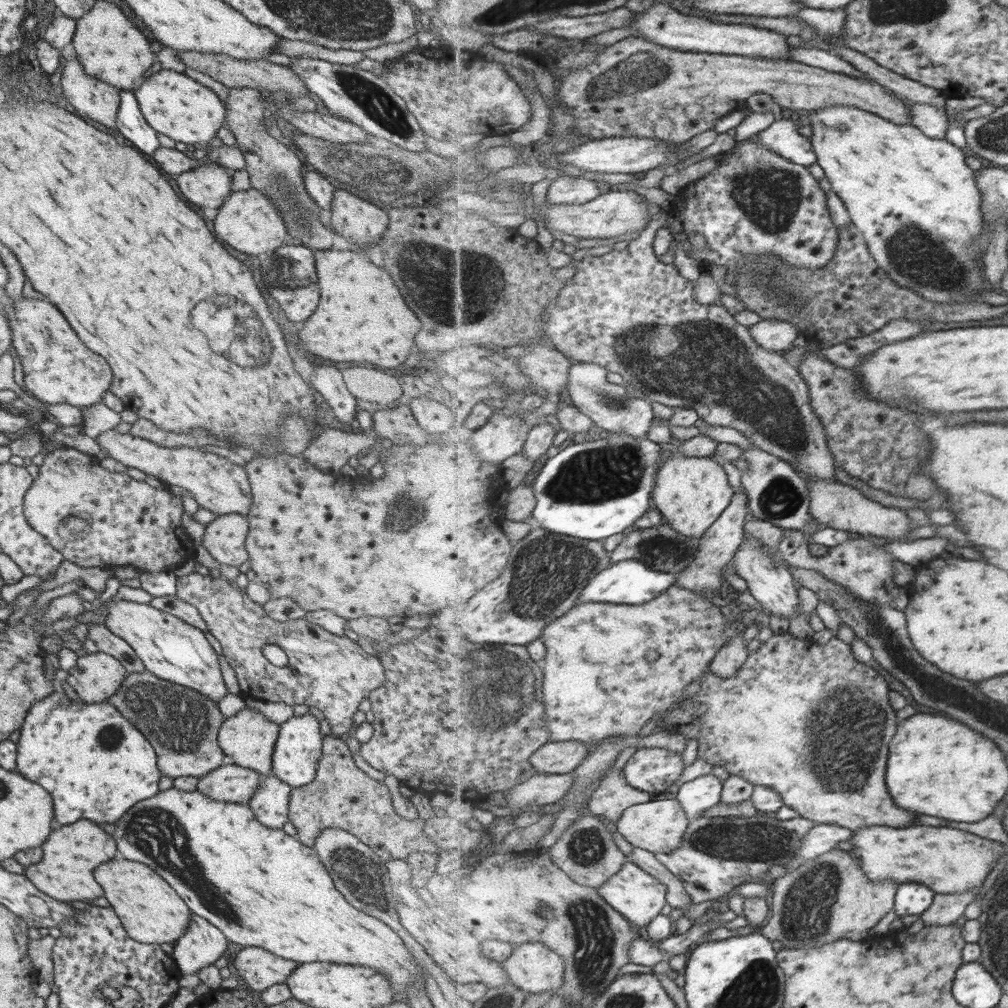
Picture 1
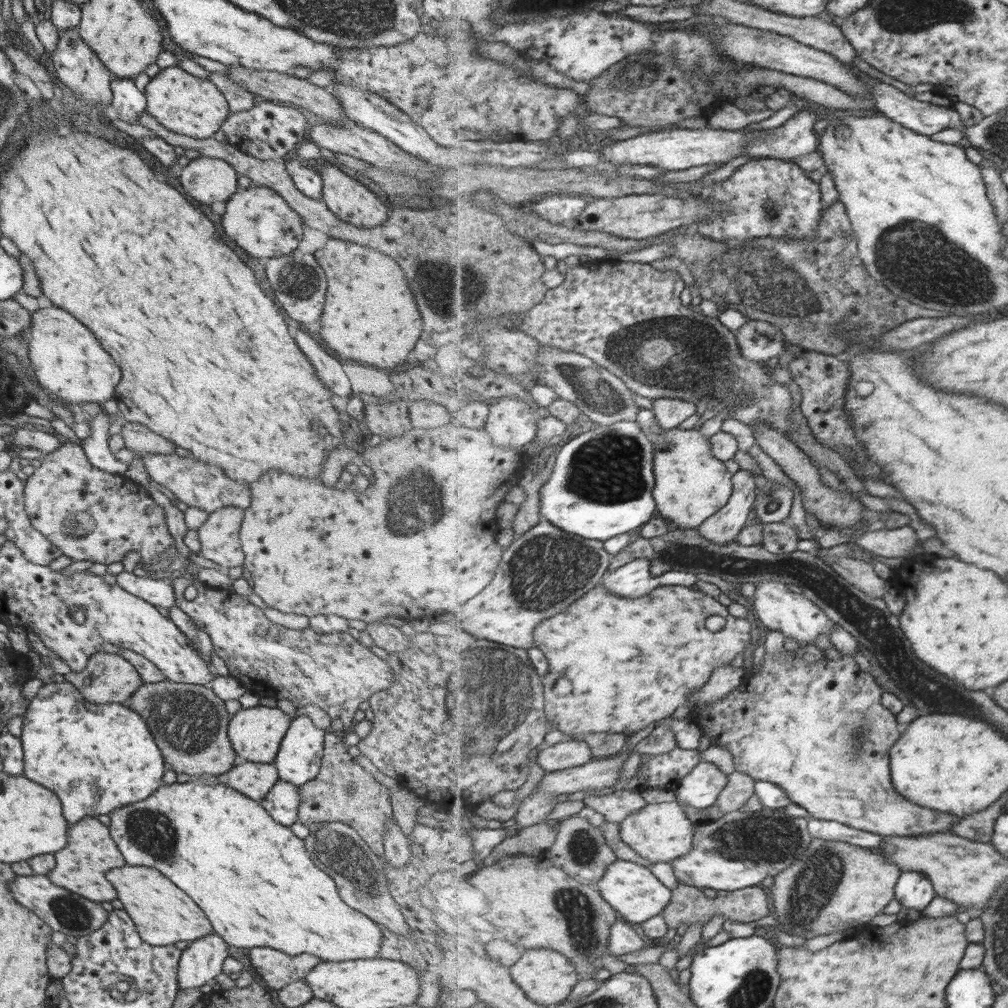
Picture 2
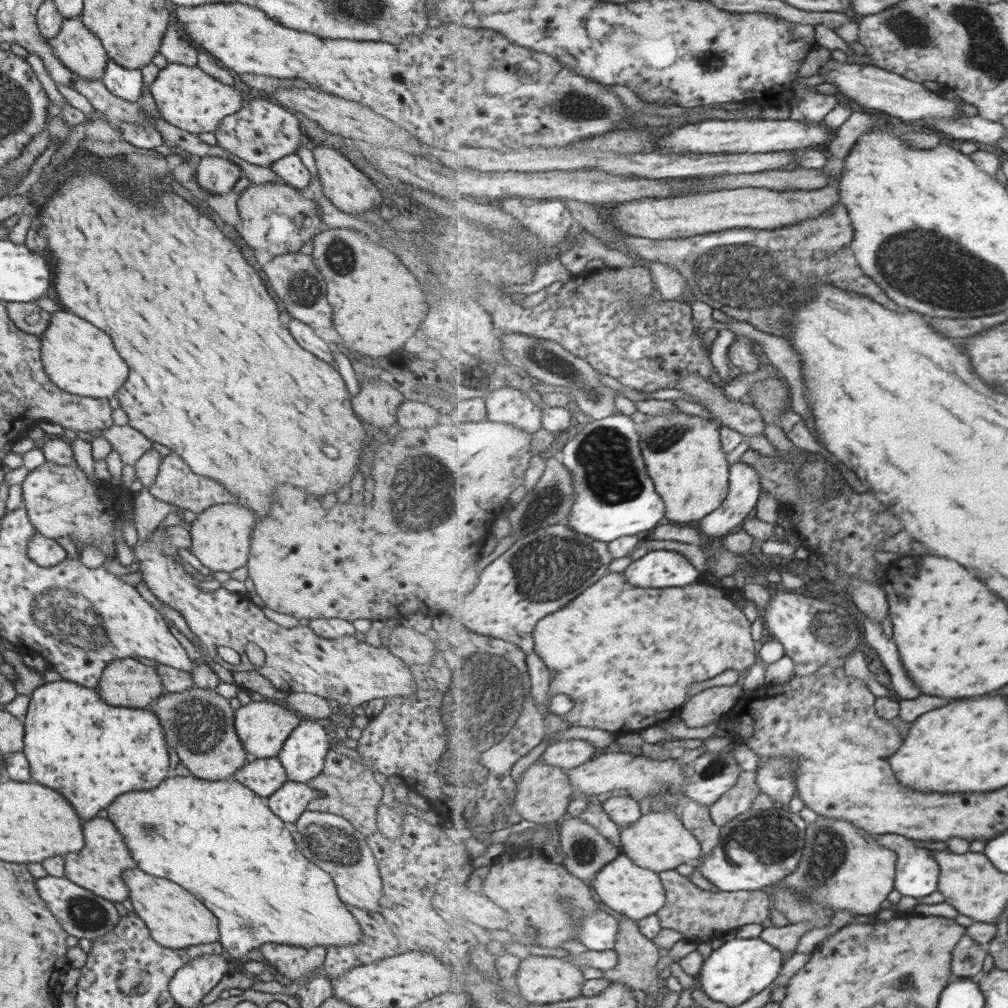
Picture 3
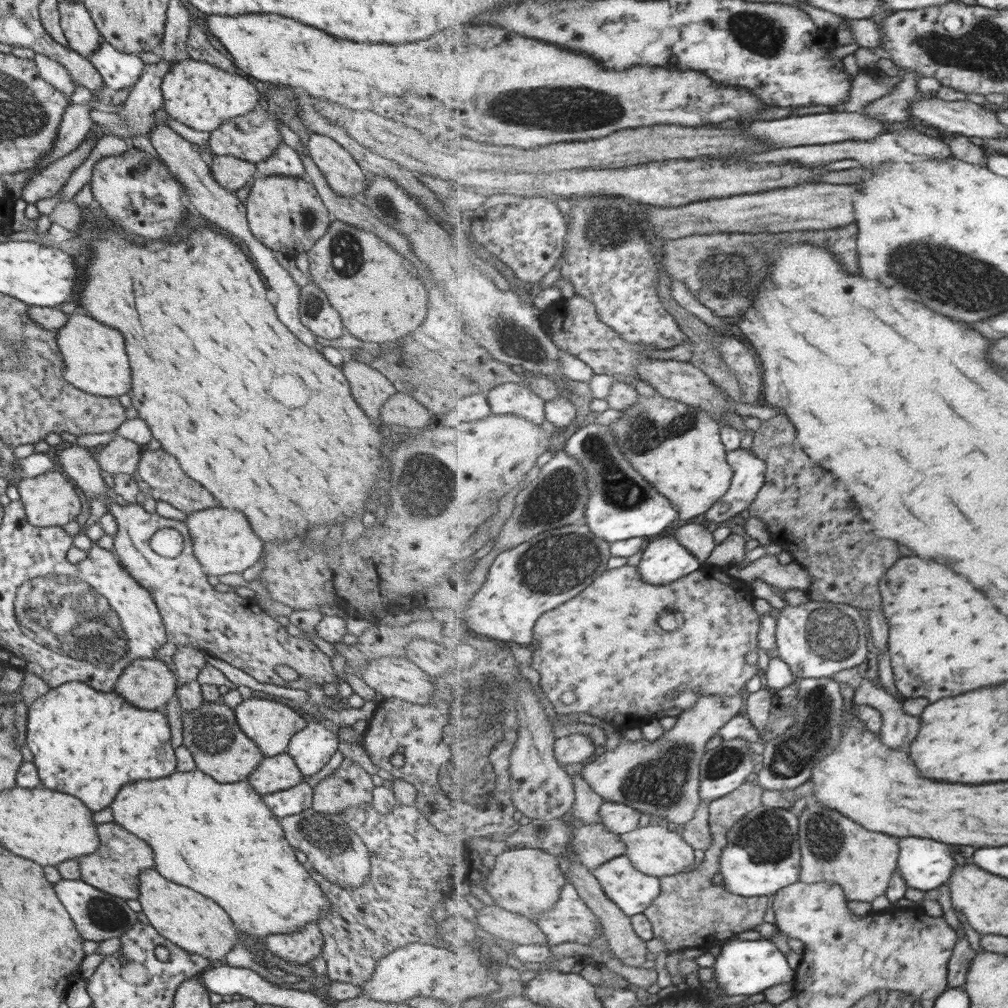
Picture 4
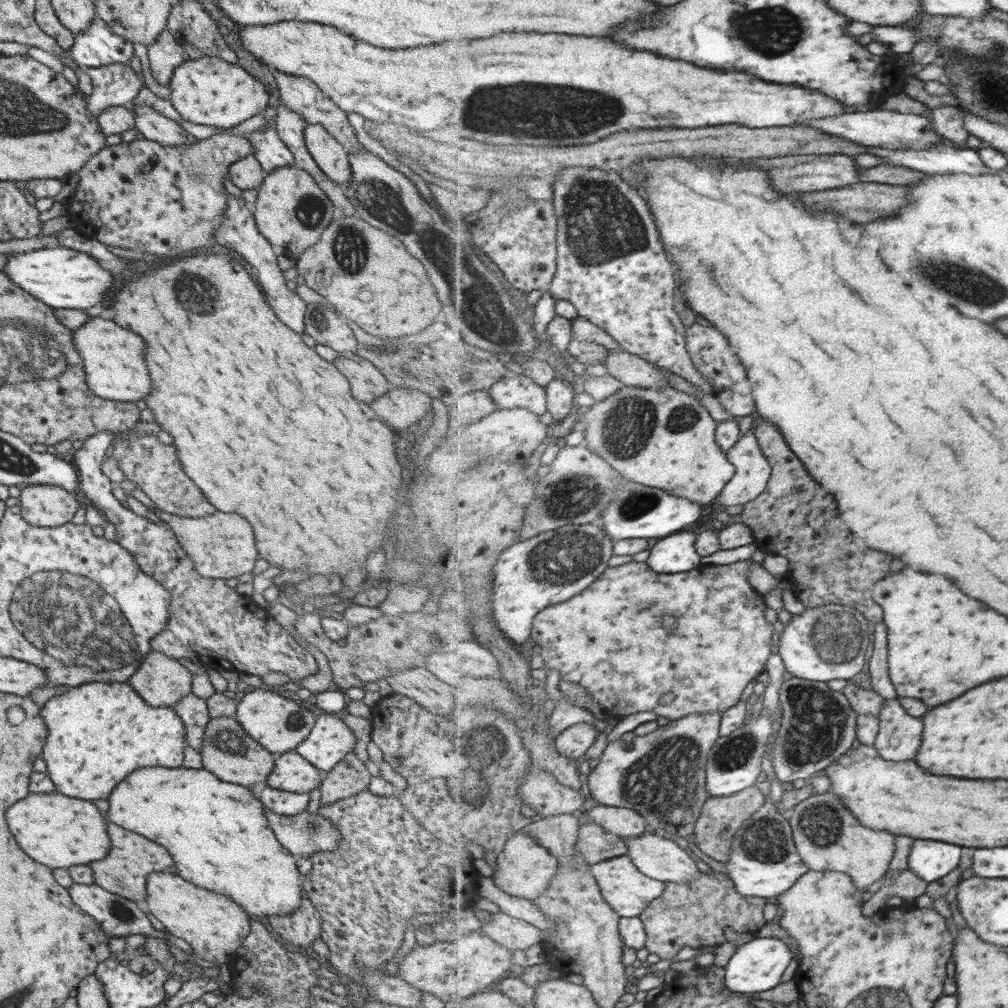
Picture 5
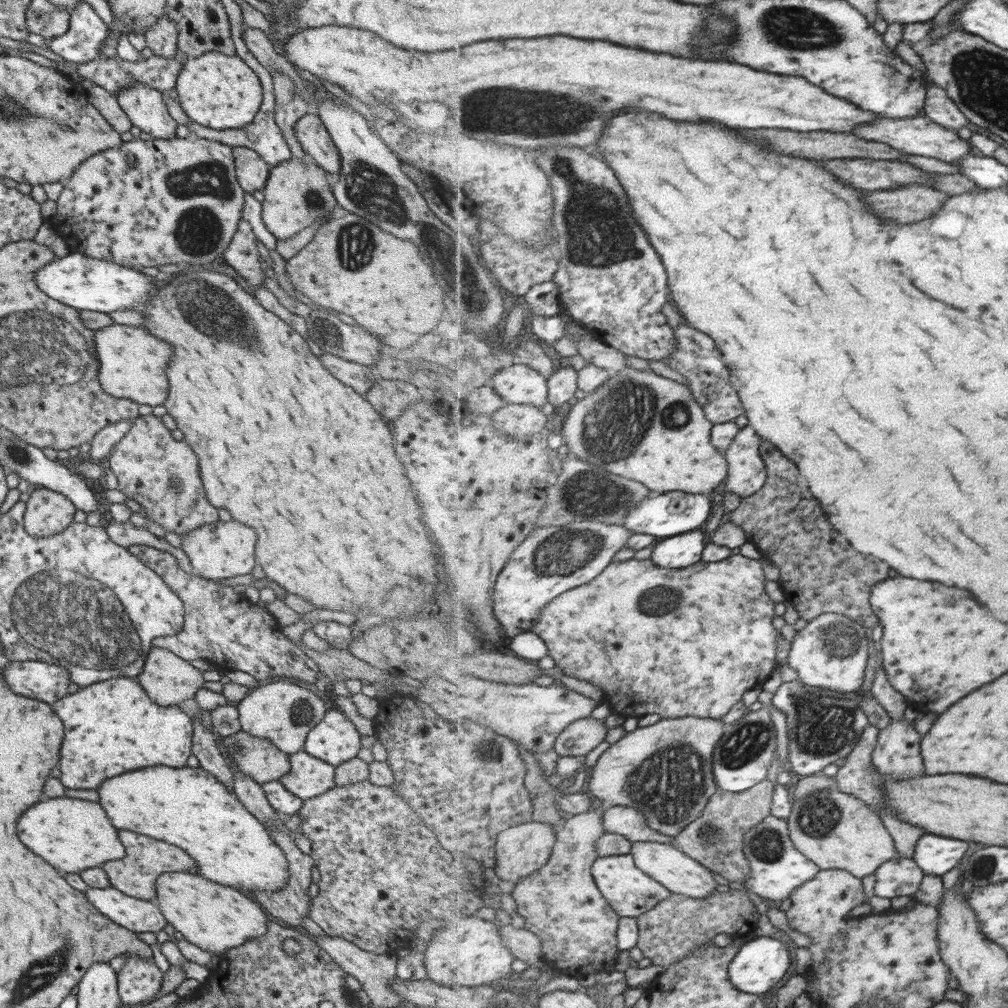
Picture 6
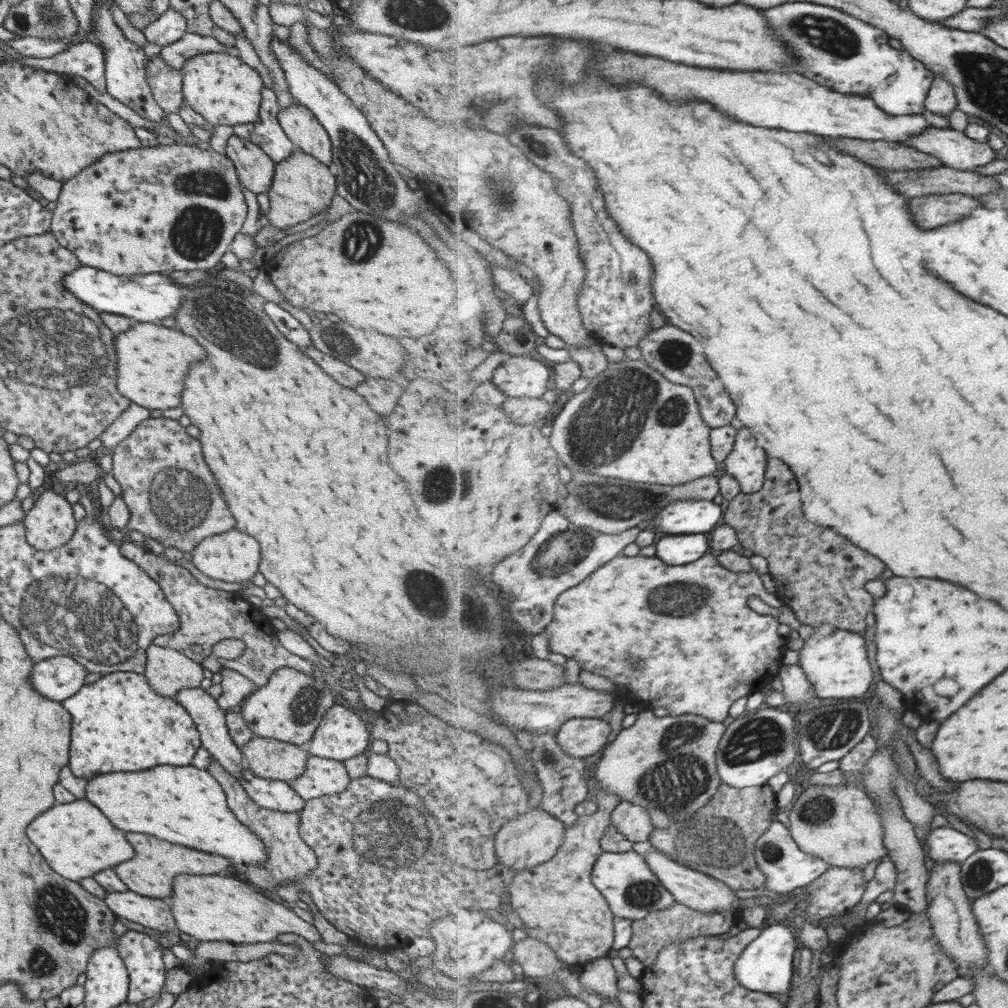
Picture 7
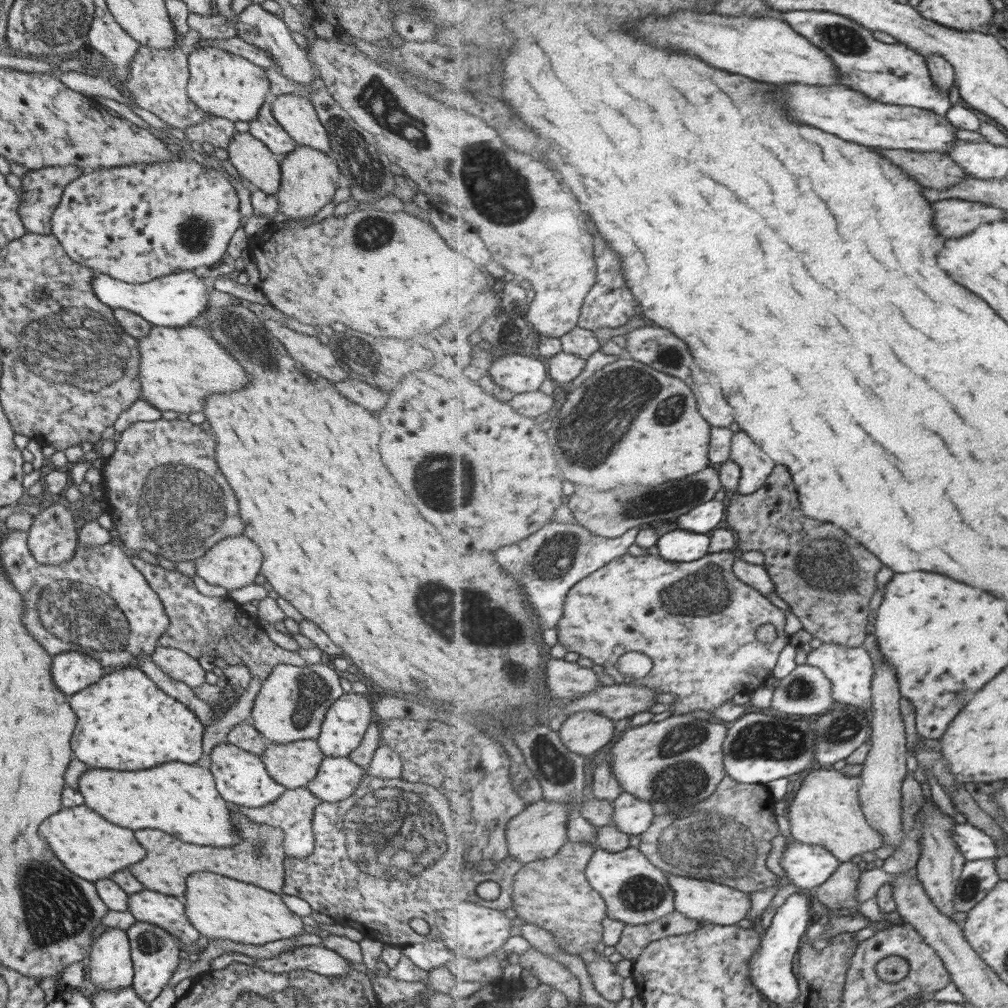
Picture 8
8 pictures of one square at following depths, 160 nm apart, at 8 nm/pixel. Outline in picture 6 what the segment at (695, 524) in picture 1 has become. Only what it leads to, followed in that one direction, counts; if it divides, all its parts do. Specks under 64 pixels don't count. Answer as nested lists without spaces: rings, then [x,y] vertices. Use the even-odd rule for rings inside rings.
[[[626,368],[619,374],[612,374],[597,392],[587,394],[571,406],[562,426],[561,436],[573,456],[597,467],[607,467],[609,472],[621,477],[643,482],[651,490],[681,490],[709,496],[719,484],[725,482],[725,478],[728,478],[729,463],[726,455],[712,443],[714,425],[713,422],[709,422],[708,414],[709,410],[705,410],[705,406],[697,402],[688,386],[659,376],[651,370],[643,372]]]

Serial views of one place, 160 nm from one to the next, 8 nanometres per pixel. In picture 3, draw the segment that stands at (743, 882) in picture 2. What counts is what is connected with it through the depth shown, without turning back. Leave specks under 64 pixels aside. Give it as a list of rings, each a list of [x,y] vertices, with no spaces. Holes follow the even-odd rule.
[[[795,852],[795,856],[783,860],[781,864],[733,864],[729,858],[717,858],[717,856],[709,856],[701,858],[701,867],[699,870],[703,872],[703,876],[707,880],[713,882],[721,891],[739,891],[739,890],[771,890],[781,887],[782,882],[791,877],[800,866],[801,852]]]

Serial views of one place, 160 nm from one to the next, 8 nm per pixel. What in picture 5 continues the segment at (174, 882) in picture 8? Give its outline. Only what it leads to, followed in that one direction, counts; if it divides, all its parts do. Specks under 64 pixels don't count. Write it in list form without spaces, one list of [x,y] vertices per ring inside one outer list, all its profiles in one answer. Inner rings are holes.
[[[106,821],[105,832],[107,832],[107,838],[109,838],[109,851],[105,860],[99,860],[89,863],[89,870],[94,876],[94,882],[97,886],[100,886],[102,890],[115,894],[116,896],[125,898],[137,904],[138,901],[144,901],[146,878],[150,873],[157,870],[165,870],[171,866],[171,858],[169,858],[169,852],[161,846],[157,846],[155,842],[149,842],[147,838],[129,832],[129,830],[123,830],[115,824],[111,824],[111,821]]]

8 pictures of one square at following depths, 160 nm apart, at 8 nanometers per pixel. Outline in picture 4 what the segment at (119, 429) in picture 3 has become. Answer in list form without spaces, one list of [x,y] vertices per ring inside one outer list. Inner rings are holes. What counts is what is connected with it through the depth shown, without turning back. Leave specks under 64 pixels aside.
[[[114,436],[96,458],[100,470],[113,474],[134,474],[143,446],[129,439]]]

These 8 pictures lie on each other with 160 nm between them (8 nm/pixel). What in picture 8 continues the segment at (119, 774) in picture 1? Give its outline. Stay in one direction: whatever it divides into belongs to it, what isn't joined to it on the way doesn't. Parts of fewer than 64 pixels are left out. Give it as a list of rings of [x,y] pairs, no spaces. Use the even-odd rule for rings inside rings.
[[[121,667],[102,675],[69,698],[77,716],[71,752],[89,768],[141,770],[171,760],[193,765],[201,756],[204,726],[200,720],[182,702],[157,688],[138,667]]]

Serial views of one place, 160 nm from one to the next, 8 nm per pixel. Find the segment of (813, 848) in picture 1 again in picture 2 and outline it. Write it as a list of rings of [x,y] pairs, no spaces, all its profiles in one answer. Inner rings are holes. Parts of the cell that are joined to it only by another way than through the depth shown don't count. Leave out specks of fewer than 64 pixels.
[[[808,816],[808,827],[812,838],[821,838],[827,842],[849,842],[862,848],[871,848],[873,840],[883,840],[883,835],[858,830],[834,820],[821,820]]]

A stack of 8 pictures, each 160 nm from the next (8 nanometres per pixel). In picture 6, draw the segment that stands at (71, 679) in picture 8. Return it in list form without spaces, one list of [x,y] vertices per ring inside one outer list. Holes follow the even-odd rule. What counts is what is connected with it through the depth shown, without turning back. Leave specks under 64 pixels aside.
[[[10,661],[3,676],[11,692],[48,705],[68,694],[69,673],[53,663]]]

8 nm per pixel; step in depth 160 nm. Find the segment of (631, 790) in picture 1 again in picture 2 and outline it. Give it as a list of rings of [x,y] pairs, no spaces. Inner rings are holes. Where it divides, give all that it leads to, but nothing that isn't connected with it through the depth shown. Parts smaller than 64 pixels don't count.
[[[629,789],[589,793],[584,802],[596,812],[601,813],[609,823],[621,823],[630,814],[639,812],[644,806],[648,805],[641,791],[629,791]]]

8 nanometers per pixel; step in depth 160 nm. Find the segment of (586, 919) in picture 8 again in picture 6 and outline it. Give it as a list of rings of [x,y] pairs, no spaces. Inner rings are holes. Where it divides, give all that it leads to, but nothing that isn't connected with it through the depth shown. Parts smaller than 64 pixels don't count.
[[[597,807],[563,820],[548,866],[513,888],[517,912],[525,917],[525,927],[541,937],[545,959],[557,968],[579,964],[591,966],[593,974],[607,972],[607,966],[613,968],[613,960],[619,955],[621,916],[605,899],[592,872],[598,860],[595,842],[606,833],[603,811],[604,807]]]

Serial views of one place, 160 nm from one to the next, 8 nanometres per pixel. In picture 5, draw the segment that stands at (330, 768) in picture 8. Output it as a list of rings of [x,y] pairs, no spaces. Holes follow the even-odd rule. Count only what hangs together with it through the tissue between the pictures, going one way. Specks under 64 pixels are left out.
[[[294,750],[275,756],[274,765],[265,784],[290,793],[309,792],[319,788],[322,772]]]

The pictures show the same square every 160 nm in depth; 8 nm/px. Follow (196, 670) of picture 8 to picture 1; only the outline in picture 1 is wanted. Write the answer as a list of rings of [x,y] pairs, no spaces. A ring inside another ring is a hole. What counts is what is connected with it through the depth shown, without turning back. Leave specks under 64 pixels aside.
[[[97,651],[84,653],[67,671],[66,682],[85,703],[105,702],[116,693],[128,672],[110,654]]]

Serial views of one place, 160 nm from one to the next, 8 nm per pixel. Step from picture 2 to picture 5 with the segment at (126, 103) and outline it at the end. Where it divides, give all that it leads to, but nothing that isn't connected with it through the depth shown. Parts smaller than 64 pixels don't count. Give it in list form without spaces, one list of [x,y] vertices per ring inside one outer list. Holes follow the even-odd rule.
[[[94,17],[87,30],[73,35],[73,44],[66,52],[81,67],[97,68],[113,63],[129,64],[133,55],[131,45]]]

